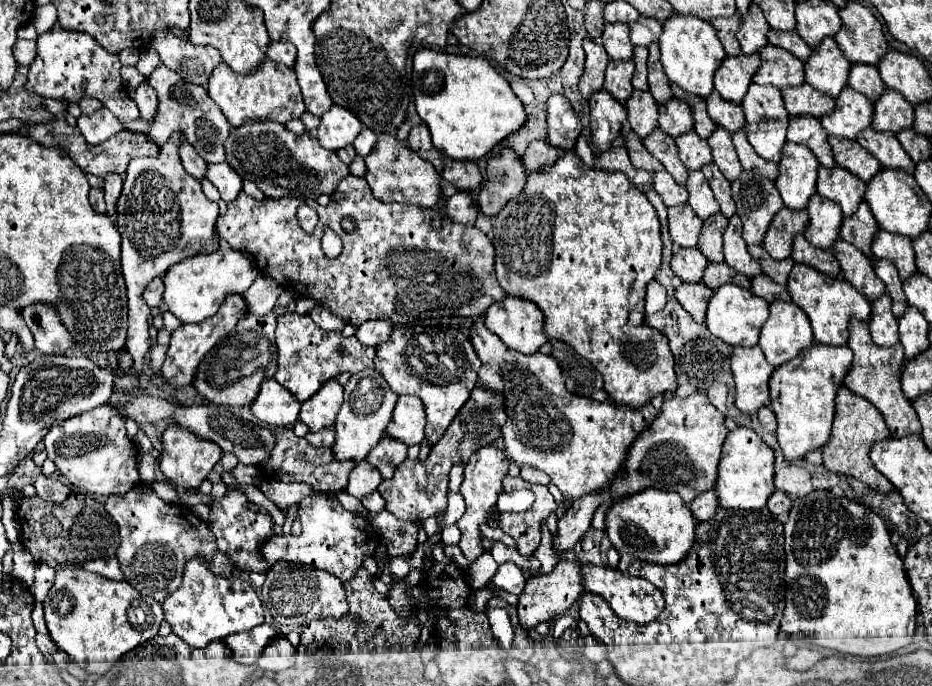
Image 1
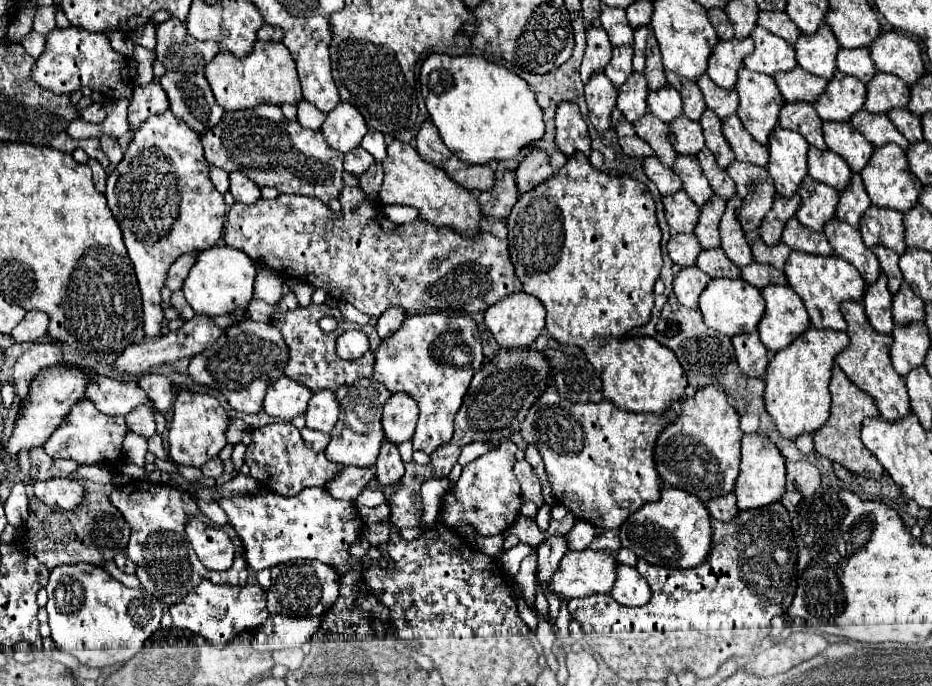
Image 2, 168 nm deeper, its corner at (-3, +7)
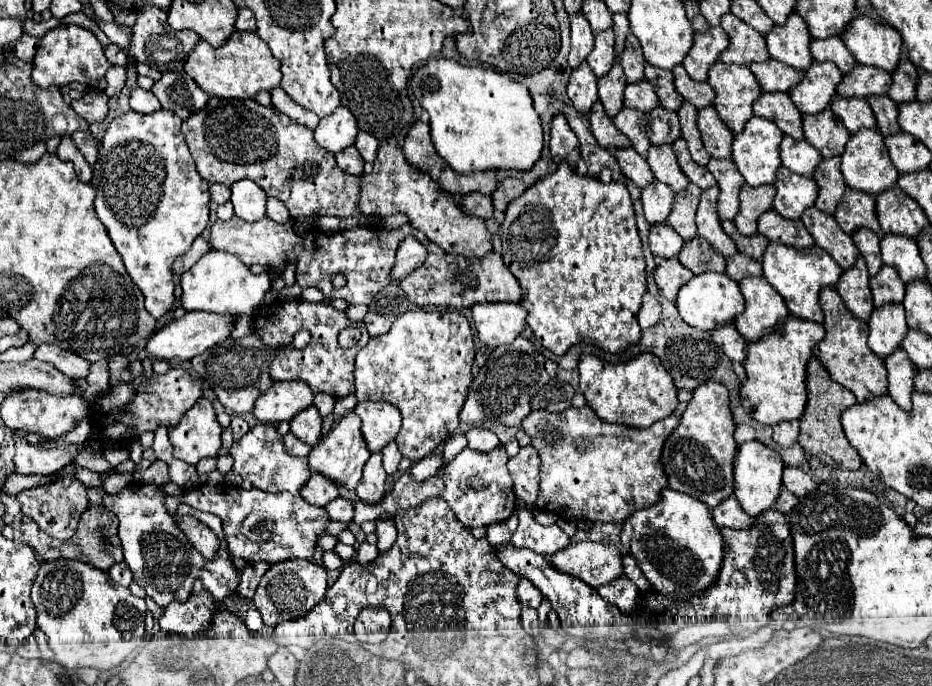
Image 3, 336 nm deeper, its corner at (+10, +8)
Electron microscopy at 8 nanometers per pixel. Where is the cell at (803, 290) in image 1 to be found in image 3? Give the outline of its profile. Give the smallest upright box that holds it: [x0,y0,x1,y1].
[762,241,842,323]

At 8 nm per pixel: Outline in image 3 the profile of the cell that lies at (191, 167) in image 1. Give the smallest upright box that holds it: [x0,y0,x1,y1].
[210,183,230,203]

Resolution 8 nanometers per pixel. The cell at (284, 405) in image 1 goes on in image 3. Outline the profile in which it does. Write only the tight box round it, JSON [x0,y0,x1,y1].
[254,381,314,423]

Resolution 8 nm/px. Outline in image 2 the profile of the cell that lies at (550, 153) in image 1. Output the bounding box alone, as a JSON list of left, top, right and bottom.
[515,148,553,194]

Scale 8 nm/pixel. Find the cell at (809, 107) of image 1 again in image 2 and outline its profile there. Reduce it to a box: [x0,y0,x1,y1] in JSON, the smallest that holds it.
[773,66,827,102]

